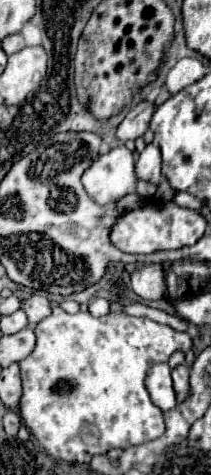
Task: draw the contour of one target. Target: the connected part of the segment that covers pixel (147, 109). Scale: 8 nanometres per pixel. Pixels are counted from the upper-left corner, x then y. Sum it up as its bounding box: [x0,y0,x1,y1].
[116,101,154,141]

